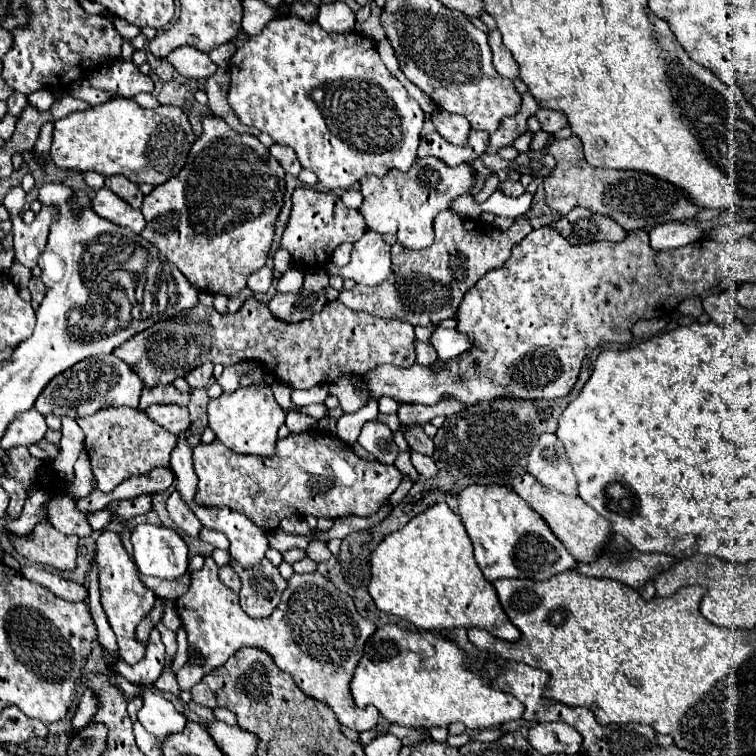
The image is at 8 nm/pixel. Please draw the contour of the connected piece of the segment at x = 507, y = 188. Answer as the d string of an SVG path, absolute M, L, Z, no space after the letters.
M506 179L504 183L500 183L500 191L506 193L506 195L514 195L514 197L518 197L518 195L524 193L524 187L522 187L520 181L510 181L510 179Z

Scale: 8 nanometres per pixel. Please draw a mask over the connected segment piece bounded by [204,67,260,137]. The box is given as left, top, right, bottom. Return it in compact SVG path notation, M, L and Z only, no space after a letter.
M218 67L218 71L206 79L206 95L208 95L208 107L214 115L222 117L236 133L250 133L254 137L260 135L256 127L246 127L238 121L238 117L232 113L226 95L230 89L230 77L228 77L228 67Z

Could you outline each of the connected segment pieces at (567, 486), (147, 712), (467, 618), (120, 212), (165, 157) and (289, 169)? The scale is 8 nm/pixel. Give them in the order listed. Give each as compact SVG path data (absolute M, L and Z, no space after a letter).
M542 433L538 445L528 455L528 473L548 489L556 489L566 495L578 495L576 475L572 473L568 455L554 433Z
M142 693L144 705L138 711L138 721L144 725L146 731L150 731L158 741L166 739L172 733L180 733L186 725L186 717L176 711L176 707L156 693Z
M446 503L412 517L400 531L390 533L370 557L372 581L368 593L376 607L424 631L454 627L486 629L498 639L518 641L520 631L508 621L490 581L480 573L470 537L456 513Z
M100 189L96 193L96 197L92 199L92 209L102 217L108 219L116 225L128 227L134 233L140 233L144 229L144 217L138 209L132 209L128 203L124 205L124 201L120 197L116 197L112 191L108 189Z
M116 97L90 111L70 113L54 123L50 159L60 169L96 171L100 175L124 175L132 183L162 185L174 177L196 141L188 115L180 107L144 109L134 99Z
M274 143L274 145L270 147L270 155L284 167L286 173L298 175L298 173L302 171L300 161L298 161L294 149L290 149L290 147L286 147L286 145L276 145L276 143Z

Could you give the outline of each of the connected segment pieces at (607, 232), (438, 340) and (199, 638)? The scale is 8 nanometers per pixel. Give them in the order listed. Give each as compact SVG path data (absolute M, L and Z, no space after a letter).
M584 207L572 209L552 227L558 229L560 235L564 235L572 245L586 245L594 241L624 241L624 237L628 235L610 217L592 213Z
M438 327L434 331L434 335L430 337L430 343L432 343L432 347L436 349L436 353L438 353L438 357L442 361L454 359L454 357L466 353L472 347L468 337L464 337L460 331L456 331L456 329L442 329L442 327Z
M206 559L204 567L190 575L188 591L178 597L174 605L188 635L188 657L204 657L202 665L186 663L176 673L182 691L190 691L204 675L224 665L238 649L256 647L272 655L276 667L292 675L300 691L324 705L330 705L344 727L358 733L376 727L380 715L378 709L356 707L348 689L356 663L364 653L364 643L376 631L376 625L356 611L348 593L338 591L318 571L302 575L296 573L288 589L282 593L282 601L274 613L264 619L252 619L242 611L238 593L226 589L220 581L218 565L212 559Z

